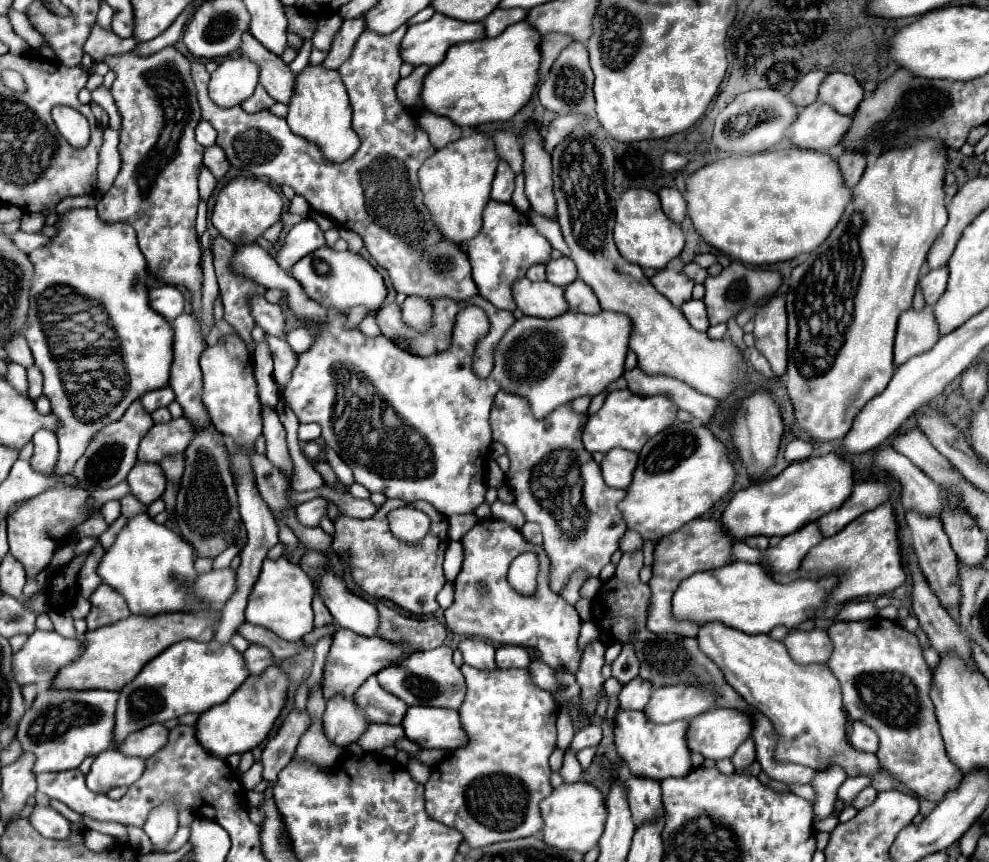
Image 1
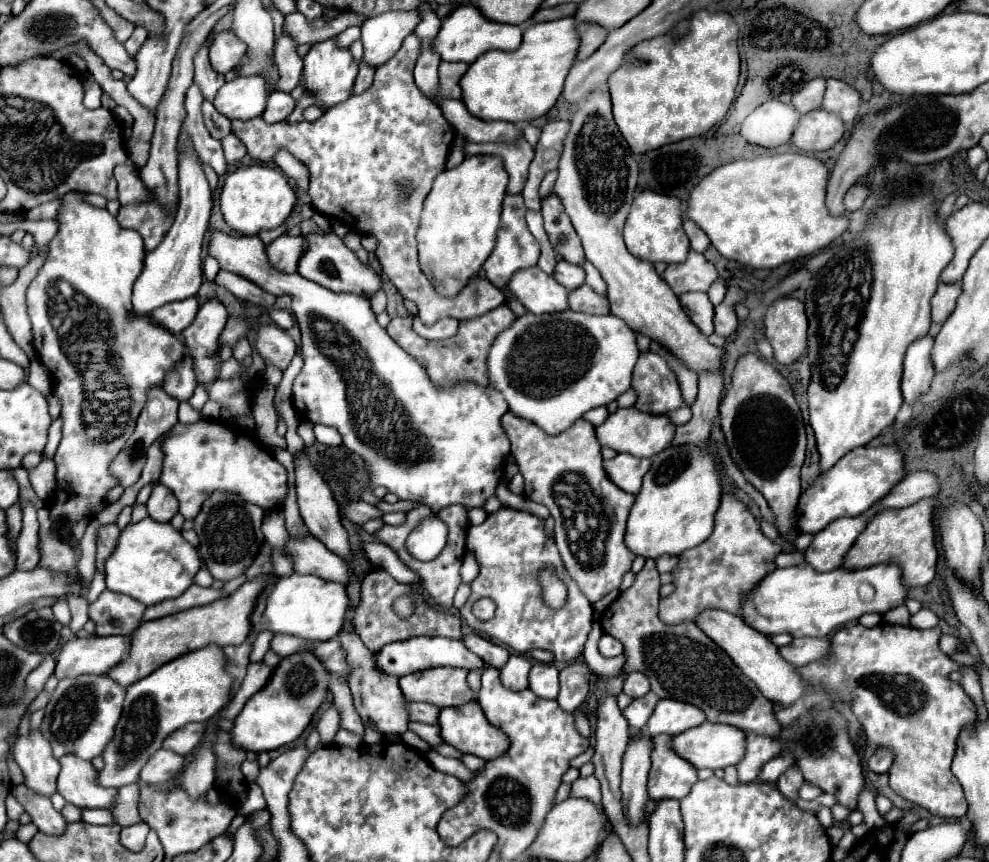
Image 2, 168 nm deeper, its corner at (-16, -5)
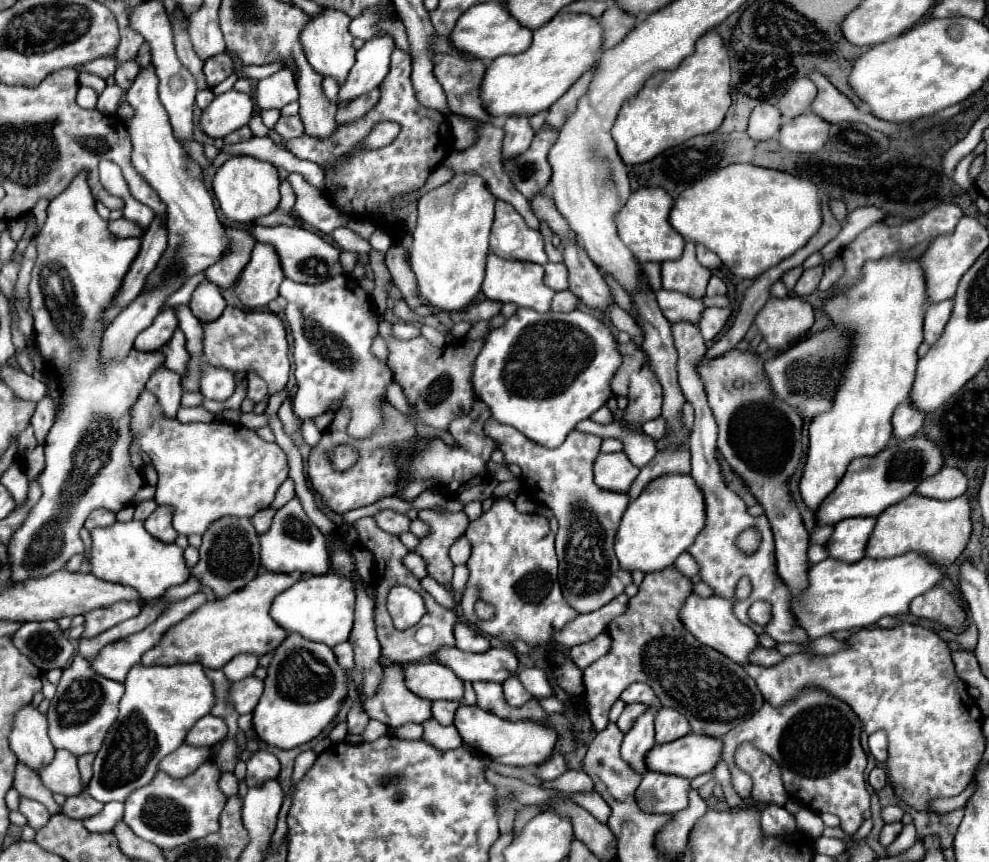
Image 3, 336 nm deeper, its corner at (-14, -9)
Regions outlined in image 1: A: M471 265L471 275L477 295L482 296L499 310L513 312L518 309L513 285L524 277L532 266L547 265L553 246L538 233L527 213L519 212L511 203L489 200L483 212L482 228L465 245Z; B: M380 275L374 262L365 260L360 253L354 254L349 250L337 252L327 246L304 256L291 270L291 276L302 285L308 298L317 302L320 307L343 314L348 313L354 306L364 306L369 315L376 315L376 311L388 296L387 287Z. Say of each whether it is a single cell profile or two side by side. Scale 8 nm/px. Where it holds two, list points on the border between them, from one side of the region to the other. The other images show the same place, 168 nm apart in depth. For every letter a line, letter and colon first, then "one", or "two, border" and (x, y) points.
A: one
B: one

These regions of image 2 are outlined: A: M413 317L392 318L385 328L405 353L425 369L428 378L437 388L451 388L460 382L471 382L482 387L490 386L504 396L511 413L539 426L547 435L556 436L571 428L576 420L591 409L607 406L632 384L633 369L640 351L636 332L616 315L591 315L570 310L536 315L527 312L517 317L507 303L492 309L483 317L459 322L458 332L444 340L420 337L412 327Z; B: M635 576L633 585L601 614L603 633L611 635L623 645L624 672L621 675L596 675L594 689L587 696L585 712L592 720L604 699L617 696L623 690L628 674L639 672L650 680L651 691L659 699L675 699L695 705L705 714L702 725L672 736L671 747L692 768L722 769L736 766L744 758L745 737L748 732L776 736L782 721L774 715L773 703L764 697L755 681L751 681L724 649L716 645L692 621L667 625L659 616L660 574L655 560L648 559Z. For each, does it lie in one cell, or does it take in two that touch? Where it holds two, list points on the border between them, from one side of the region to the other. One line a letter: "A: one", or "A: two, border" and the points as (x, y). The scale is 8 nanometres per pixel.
A: two, border (517, 318), (504, 328), (489, 346), (485, 359), (489, 385)
B: two, border (705, 722), (729, 724), (733, 727), (741, 728), (746, 733)

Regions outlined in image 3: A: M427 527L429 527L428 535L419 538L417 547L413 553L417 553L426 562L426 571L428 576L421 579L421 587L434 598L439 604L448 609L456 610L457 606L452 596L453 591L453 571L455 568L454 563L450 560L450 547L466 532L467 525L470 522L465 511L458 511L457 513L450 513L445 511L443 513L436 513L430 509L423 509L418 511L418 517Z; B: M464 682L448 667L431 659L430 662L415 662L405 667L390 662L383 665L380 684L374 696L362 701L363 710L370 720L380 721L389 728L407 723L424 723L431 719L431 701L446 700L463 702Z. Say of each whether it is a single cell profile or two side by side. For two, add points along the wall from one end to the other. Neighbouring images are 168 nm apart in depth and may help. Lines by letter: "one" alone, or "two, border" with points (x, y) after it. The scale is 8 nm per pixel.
A: two, border (428, 576), (431, 576), (451, 594)
B: two, border (404, 667), (402, 669), (403, 683), (418, 696), (430, 701)

